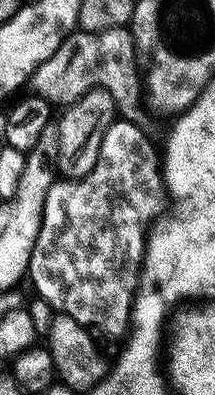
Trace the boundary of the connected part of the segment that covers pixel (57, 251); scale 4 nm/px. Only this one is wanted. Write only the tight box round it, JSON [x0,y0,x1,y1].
[27,120,167,338]

